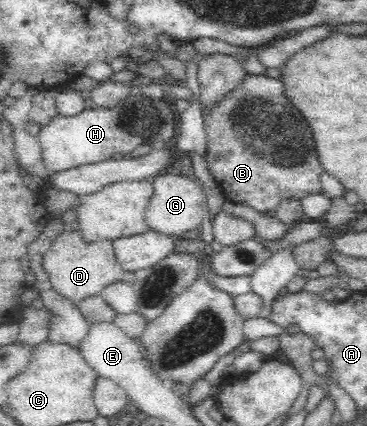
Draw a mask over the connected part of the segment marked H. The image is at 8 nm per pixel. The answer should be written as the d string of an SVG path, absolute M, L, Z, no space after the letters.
M132 91L128 97L116 107L97 107L82 109L82 113L72 116L57 115L50 123L41 127L37 141L42 148L42 161L50 175L73 167L106 161L115 153L130 154L141 144L149 144L152 148L168 146L174 140L174 134L179 123L180 113L168 96L161 99L150 99L143 92Z

